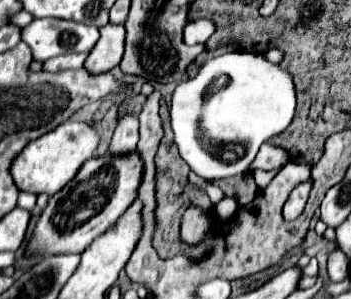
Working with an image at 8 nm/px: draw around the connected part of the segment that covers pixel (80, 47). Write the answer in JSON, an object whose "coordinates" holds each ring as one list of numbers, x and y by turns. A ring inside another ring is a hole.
{"coordinates":[[34,19,22,29,22,41,40,63,66,53,88,53,96,45,96,39,100,39,100,31,78,21]]}

